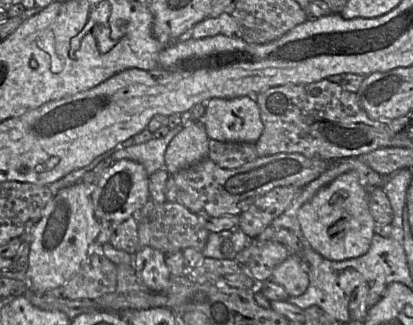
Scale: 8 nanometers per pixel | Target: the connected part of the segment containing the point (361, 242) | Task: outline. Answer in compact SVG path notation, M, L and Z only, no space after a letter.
M349 171L320 189L299 209L298 221L302 234L315 252L332 261L349 260L367 253L375 228L368 191L361 184L357 172Z

